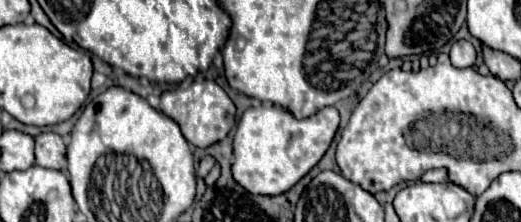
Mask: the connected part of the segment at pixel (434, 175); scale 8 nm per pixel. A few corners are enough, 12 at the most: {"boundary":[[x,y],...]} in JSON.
{"boundary":[[445,168],[427,170],[421,176],[423,182],[445,182]]}

